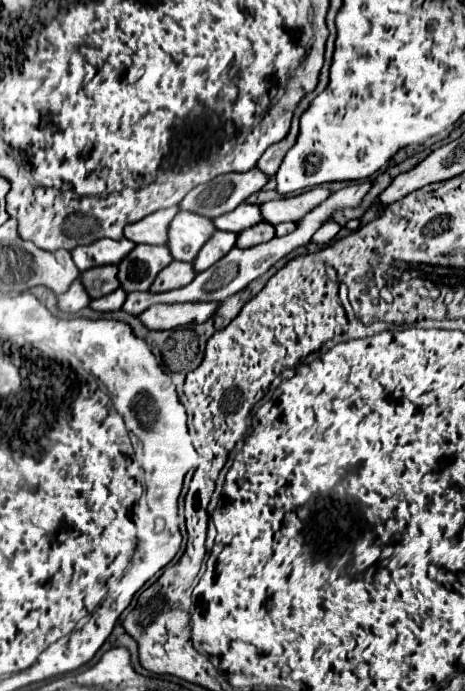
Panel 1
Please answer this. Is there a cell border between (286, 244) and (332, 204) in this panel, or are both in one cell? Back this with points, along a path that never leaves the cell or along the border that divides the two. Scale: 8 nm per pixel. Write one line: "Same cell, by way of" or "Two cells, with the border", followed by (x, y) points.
Same cell, by way of (309, 224)

